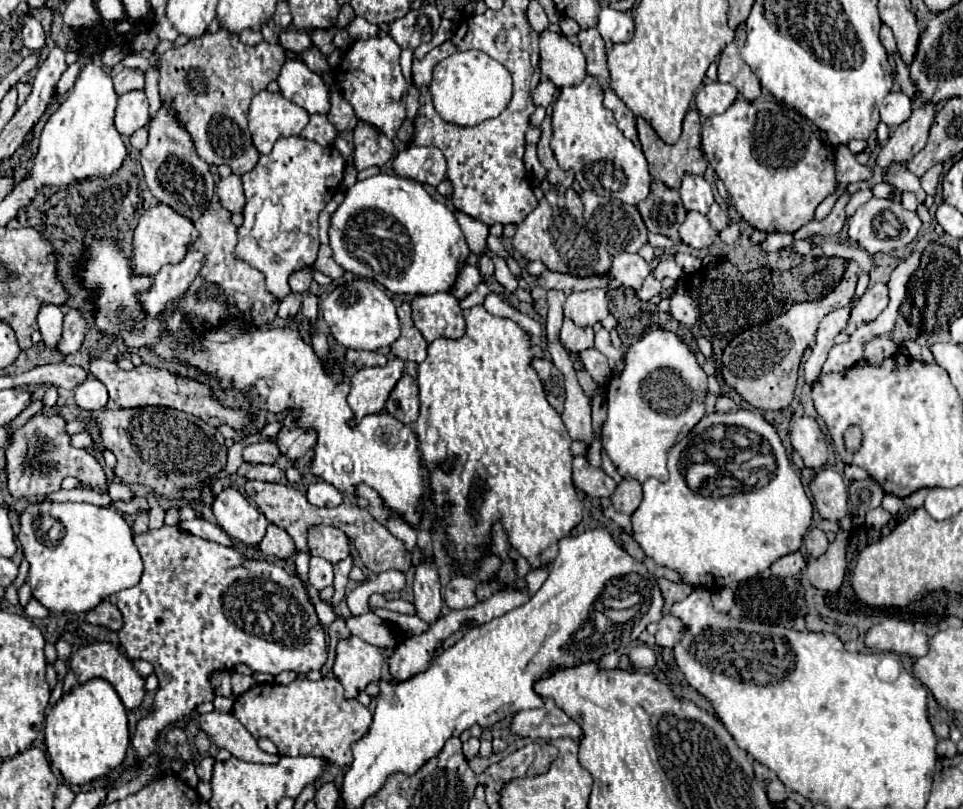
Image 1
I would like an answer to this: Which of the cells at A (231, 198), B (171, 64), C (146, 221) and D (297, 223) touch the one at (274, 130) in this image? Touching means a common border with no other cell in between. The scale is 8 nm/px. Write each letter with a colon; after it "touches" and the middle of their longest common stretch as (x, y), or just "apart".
A: apart
B: touches (248, 123)
C: apart
D: touches (278, 139)

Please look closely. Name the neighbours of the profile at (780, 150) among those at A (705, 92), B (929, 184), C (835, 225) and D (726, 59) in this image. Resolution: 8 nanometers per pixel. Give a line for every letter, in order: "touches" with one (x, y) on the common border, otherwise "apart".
A: touches (723, 112)
B: apart
C: touches (803, 225)
D: touches (748, 99)

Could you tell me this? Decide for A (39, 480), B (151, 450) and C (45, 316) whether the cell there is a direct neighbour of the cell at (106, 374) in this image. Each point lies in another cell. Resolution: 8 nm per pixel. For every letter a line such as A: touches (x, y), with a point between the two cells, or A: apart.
A: apart
B: touches (174, 408)
C: apart

